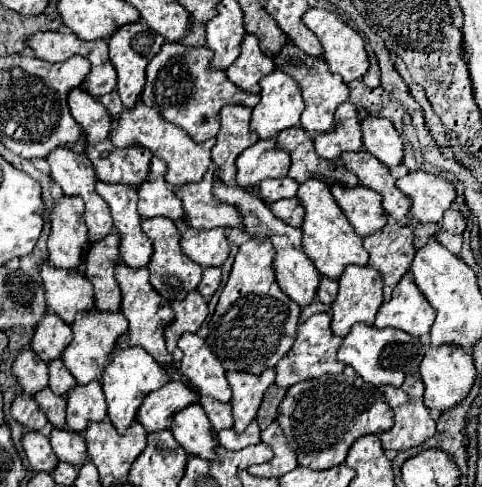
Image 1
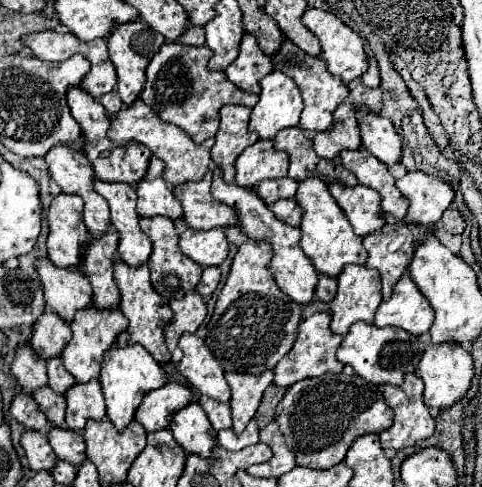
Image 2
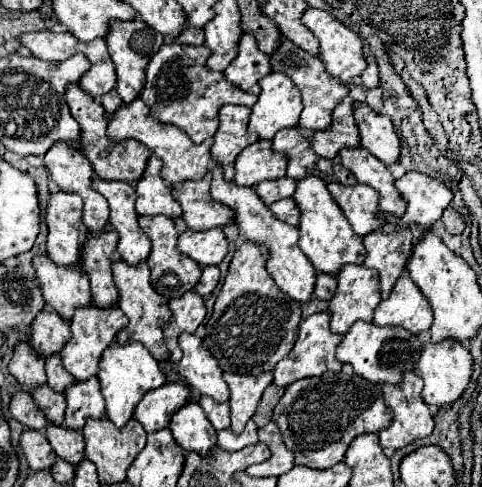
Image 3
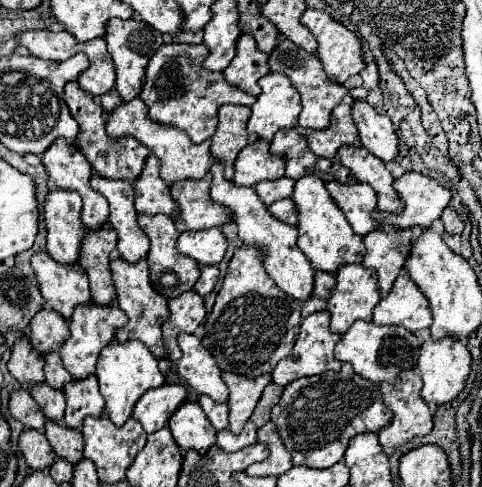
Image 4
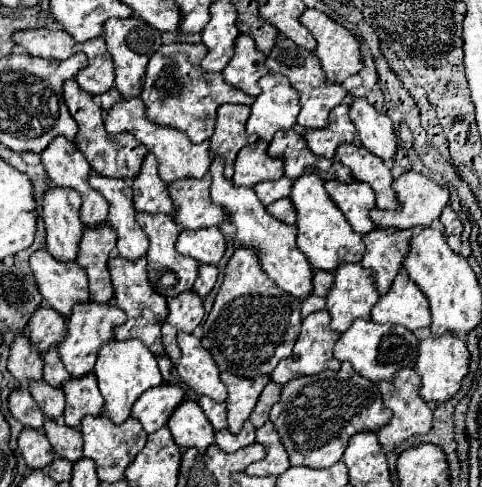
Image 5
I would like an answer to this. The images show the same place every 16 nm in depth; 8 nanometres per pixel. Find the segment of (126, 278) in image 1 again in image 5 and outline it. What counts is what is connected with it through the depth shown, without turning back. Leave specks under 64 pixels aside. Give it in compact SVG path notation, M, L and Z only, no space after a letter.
M110 258L108 262L110 266L110 274L112 274L112 284L116 290L116 304L126 312L128 322L118 326L114 330L116 340L130 340L130 338L138 338L140 342L144 342L148 346L148 350L154 356L162 356L164 346L162 346L162 334L160 328L168 316L168 308L166 308L166 298L160 296L158 292L154 292L154 288L148 282L148 274L146 274L146 260L140 258L136 262L128 262L124 258Z

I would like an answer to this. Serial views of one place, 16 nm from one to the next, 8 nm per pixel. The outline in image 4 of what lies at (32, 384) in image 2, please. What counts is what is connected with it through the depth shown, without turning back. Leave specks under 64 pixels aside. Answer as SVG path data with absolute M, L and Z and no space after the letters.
M22 338L14 344L12 358L8 362L8 370L24 388L30 388L32 384L46 382L44 358L32 348L32 344L26 338Z

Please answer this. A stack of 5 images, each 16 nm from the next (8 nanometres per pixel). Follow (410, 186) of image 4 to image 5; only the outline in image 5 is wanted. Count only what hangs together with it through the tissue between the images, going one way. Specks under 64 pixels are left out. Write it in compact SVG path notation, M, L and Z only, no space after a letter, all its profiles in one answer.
M404 172L400 178L394 180L392 188L396 190L398 198L400 198L400 204L402 208L396 210L396 212L386 212L386 210L378 210L374 208L370 214L372 214L372 220L376 222L378 228L386 228L386 226L392 226L392 228L414 228L414 226L430 226L434 220L440 218L442 214L442 208L448 204L450 200L450 192L446 188L442 188L438 182L418 174L418 172Z

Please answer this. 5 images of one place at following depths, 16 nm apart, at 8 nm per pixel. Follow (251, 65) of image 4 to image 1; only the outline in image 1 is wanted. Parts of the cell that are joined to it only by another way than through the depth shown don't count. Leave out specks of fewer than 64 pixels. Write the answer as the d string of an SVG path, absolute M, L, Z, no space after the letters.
M246 34L242 42L242 54L226 70L226 74L228 74L228 80L234 82L238 88L252 94L260 94L260 84L258 84L260 78L270 74L274 68L276 66L272 58L260 50L256 36Z

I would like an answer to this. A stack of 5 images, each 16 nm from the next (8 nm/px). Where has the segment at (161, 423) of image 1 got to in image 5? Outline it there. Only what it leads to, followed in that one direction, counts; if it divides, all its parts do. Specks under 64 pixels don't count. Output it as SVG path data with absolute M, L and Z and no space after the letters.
M162 384L146 390L132 408L132 418L140 420L144 430L156 432L168 424L168 418L186 398L186 390L178 384Z

